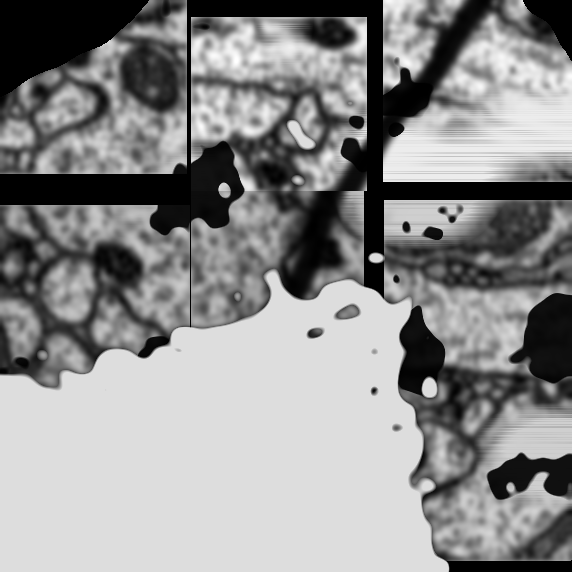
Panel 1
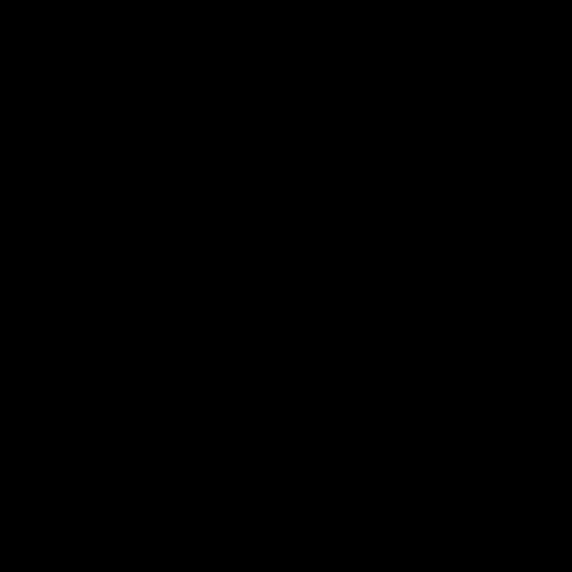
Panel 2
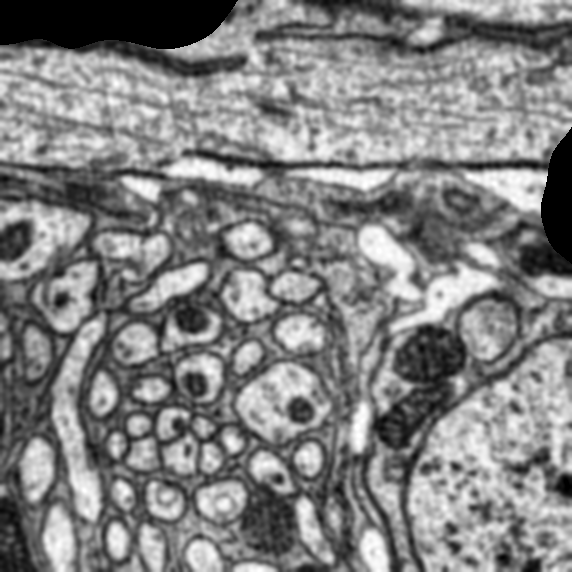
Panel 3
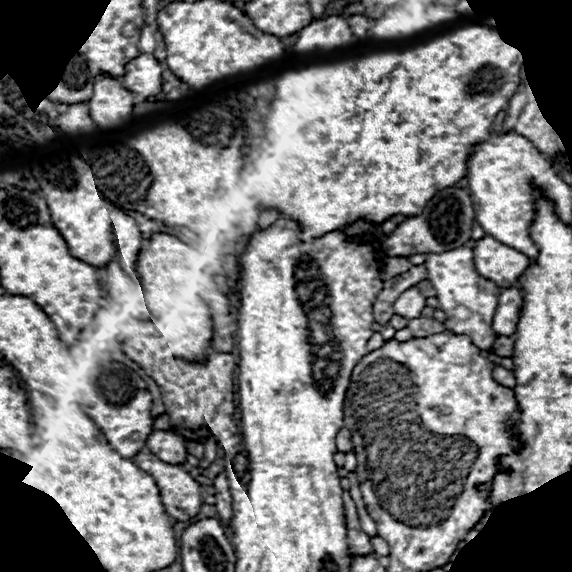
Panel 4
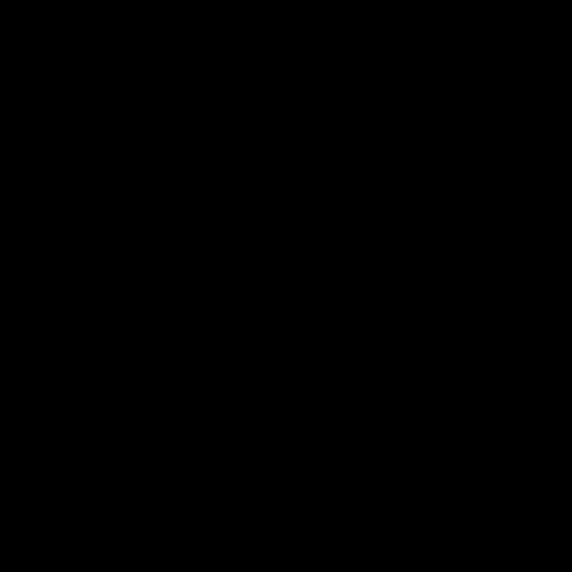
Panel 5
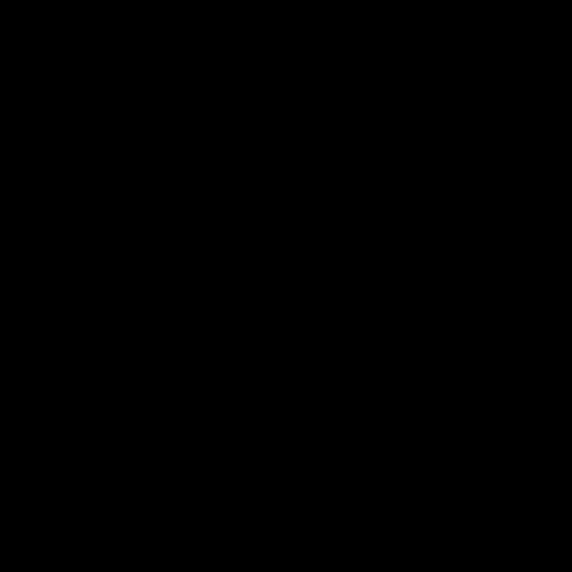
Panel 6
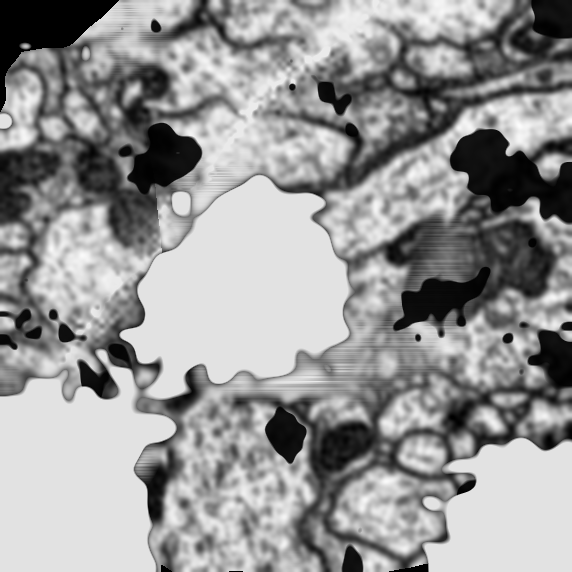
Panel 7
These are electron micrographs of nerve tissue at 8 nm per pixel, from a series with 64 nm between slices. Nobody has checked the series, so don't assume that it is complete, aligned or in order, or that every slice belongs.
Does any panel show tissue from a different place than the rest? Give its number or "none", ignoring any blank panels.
3

